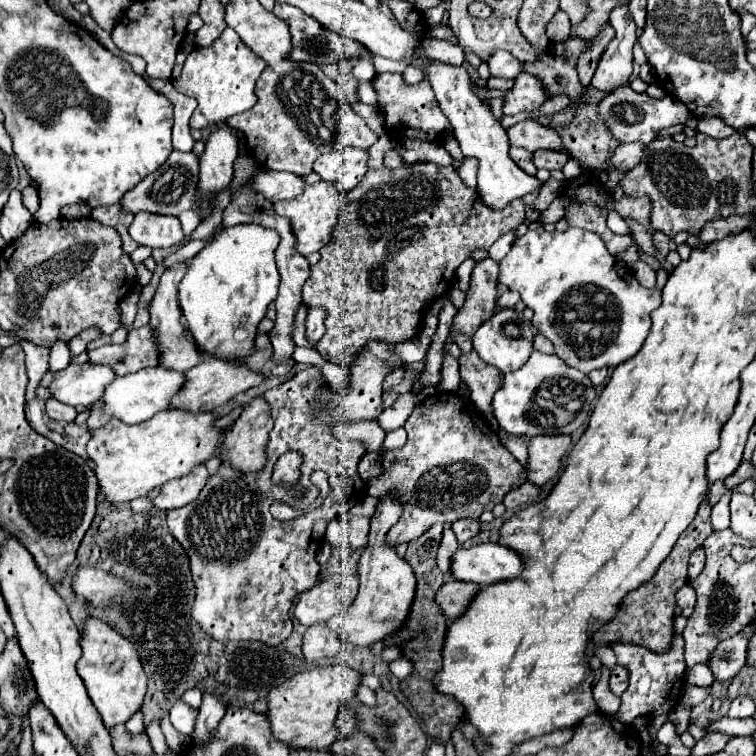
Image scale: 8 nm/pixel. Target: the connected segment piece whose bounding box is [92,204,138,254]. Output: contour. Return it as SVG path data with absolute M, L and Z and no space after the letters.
M120 204L118 206L108 206L108 208L94 208L92 210L92 218L98 220L100 224L104 224L104 226L112 226L120 234L122 246L124 246L124 250L128 254L132 254L138 248L138 244L128 234L128 226L130 226L134 214L132 212L130 214L124 212Z

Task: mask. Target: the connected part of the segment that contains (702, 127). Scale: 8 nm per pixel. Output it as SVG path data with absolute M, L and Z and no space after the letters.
M706 116L706 118L700 118L698 120L698 130L712 136L712 138L724 138L724 136L730 136L734 132L734 128L726 126L720 118L716 116Z

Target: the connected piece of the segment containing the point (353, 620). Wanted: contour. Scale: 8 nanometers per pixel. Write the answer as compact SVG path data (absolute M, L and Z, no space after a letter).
M394 494L380 496L380 502L376 506L376 512L370 522L370 538L368 546L358 562L358 578L360 578L360 590L352 606L344 614L344 628L348 632L348 642L356 646L374 646L376 642L382 642L400 628L404 628L408 620L408 612L414 602L416 594L416 576L410 568L410 564L396 556L394 548L390 548L384 540L386 532L400 520L402 514L402 500Z

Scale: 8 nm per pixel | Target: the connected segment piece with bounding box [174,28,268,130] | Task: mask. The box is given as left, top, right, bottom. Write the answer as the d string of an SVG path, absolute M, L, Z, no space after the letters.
M226 28L222 36L208 48L196 46L182 68L182 76L174 82L174 88L186 96L198 100L198 106L190 118L190 126L200 130L208 124L218 124L234 114L240 114L254 106L254 84L260 74L266 70L266 62L256 56L246 44L242 44L240 36Z

